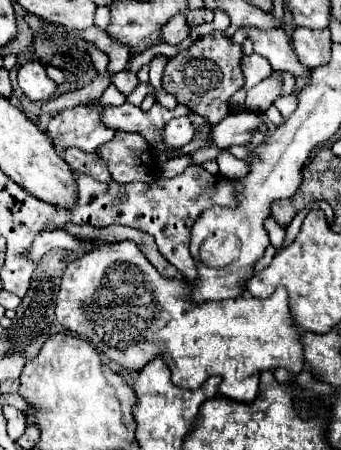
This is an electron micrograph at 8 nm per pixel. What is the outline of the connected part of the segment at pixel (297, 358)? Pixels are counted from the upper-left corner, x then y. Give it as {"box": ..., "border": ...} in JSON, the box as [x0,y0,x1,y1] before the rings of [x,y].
{"box":[56,241,304,403],"border":[[[120,241],[114,245],[102,245],[94,253],[88,253],[68,263],[60,281],[56,319],[70,333],[88,339],[94,349],[98,349],[110,361],[118,363],[124,369],[140,371],[156,357],[162,357],[172,371],[172,383],[176,387],[198,389],[208,377],[220,375],[220,393],[242,403],[250,403],[258,395],[260,371],[278,367],[286,367],[292,373],[302,371],[304,357],[302,343],[298,341],[302,331],[296,329],[292,321],[290,307],[286,301],[286,289],[278,287],[268,299],[236,297],[220,303],[194,303],[190,299],[190,285],[186,285],[184,279],[162,277],[132,241]]]}

